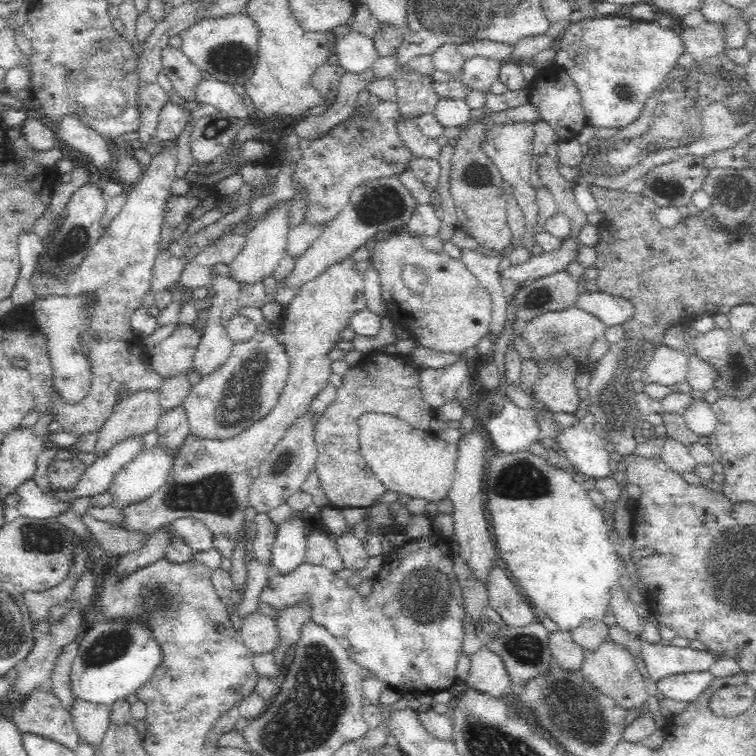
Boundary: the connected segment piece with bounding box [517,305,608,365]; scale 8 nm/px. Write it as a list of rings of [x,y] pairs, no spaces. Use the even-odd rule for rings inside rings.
[[[572,306],[558,312],[550,312],[538,316],[530,322],[518,325],[517,330],[524,335],[528,343],[534,345],[531,358],[535,361],[540,357],[559,357],[564,351],[572,353],[572,357],[582,365],[586,363],[591,344],[601,336],[605,336],[608,326],[592,312]]]

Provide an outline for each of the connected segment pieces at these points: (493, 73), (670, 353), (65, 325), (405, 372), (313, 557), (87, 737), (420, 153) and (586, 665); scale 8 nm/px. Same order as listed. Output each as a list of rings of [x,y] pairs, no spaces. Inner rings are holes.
[[[475,57],[465,62],[460,80],[471,91],[488,93],[492,84],[499,82],[499,75],[504,62]]]
[[[664,345],[658,346],[652,360],[644,368],[641,374],[641,381],[646,384],[662,384],[674,386],[680,384],[688,376],[688,355]]]
[[[51,297],[44,301],[34,301],[31,303],[31,310],[36,315],[36,323],[38,329],[44,331],[48,335],[48,349],[50,349],[50,362],[52,363],[54,386],[58,389],[60,396],[66,401],[81,401],[86,396],[90,388],[90,365],[84,358],[81,342],[79,342],[79,334],[87,323],[87,308],[92,308],[90,303],[86,305],[84,297],[80,299],[68,299],[68,297]]]
[[[385,351],[366,353],[356,366],[346,370],[336,398],[320,416],[314,432],[318,458],[313,470],[333,507],[367,509],[378,504],[386,494],[386,486],[367,467],[359,445],[358,418],[368,412],[395,416],[423,431],[429,431],[434,416],[434,408],[424,400],[419,389],[419,370],[405,365],[399,355]]]
[[[309,533],[306,551],[306,563],[326,568],[332,573],[344,569],[344,562],[335,548],[334,539],[327,534]]]
[[[73,697],[69,713],[79,737],[97,747],[111,723],[109,705]]]
[[[404,120],[398,124],[400,138],[407,148],[418,158],[438,160],[442,147],[438,141],[428,138],[419,128],[416,120]]]
[[[604,640],[594,650],[583,649],[583,664],[581,677],[584,682],[592,688],[609,696],[623,710],[641,708],[653,692],[651,686],[646,682],[636,667],[635,658],[632,653],[622,644],[612,640]]]

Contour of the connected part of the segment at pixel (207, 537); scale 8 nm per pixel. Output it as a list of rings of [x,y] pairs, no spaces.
[[[179,519],[173,522],[172,534],[180,537],[192,553],[204,553],[214,547],[213,533],[197,519]]]

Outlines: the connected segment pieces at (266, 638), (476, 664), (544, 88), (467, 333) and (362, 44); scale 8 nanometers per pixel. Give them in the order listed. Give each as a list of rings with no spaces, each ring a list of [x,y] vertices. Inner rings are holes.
[[[258,610],[243,619],[240,634],[252,654],[274,653],[282,643],[274,619]]]
[[[484,646],[471,655],[470,659],[469,675],[465,679],[468,687],[505,699],[514,694],[516,688],[499,654]]]
[[[556,67],[543,70],[530,83],[528,94],[530,106],[538,114],[536,120],[546,122],[548,126],[552,127],[556,133],[557,143],[566,142],[572,138],[576,139],[580,130],[584,130],[584,126],[587,125],[578,88],[564,69]]]
[[[409,233],[391,234],[389,239],[376,242],[370,255],[373,266],[379,274],[380,294],[382,294],[391,320],[407,330],[419,346],[433,348],[436,352],[462,355],[468,348],[475,350],[476,344],[484,336],[488,336],[492,301],[462,260],[452,258],[443,251],[437,252],[426,249],[418,237]],[[408,264],[423,268],[427,276],[427,284],[419,292],[412,292],[408,289],[401,277],[404,266]]]
[[[355,31],[348,32],[335,45],[339,65],[346,70],[358,74],[368,70],[379,58],[372,39]]]

